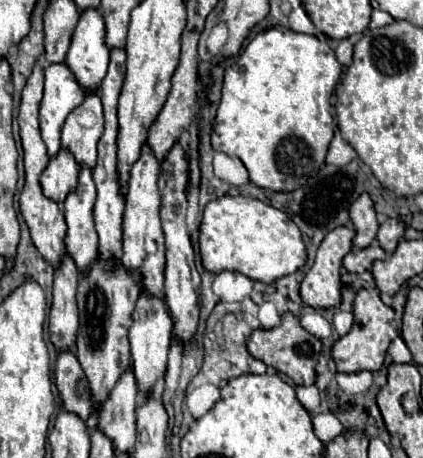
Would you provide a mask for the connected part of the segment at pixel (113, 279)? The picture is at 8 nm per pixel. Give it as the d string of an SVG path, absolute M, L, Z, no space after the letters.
M97 260L87 274L79 278L77 288L77 304L79 304L79 332L77 332L77 358L81 358L81 368L89 378L89 396L93 398L95 410L87 418L85 426L89 432L97 428L97 418L105 398L111 394L113 386L121 378L125 370L131 366L129 354L129 314L133 314L133 306L139 298L137 276L125 272L121 264Z

